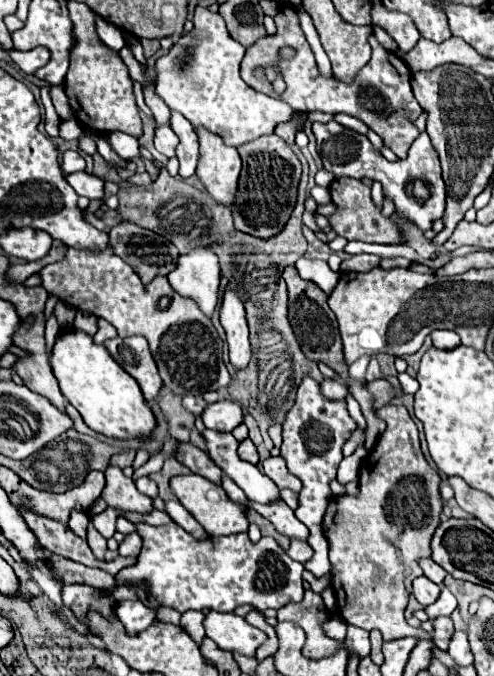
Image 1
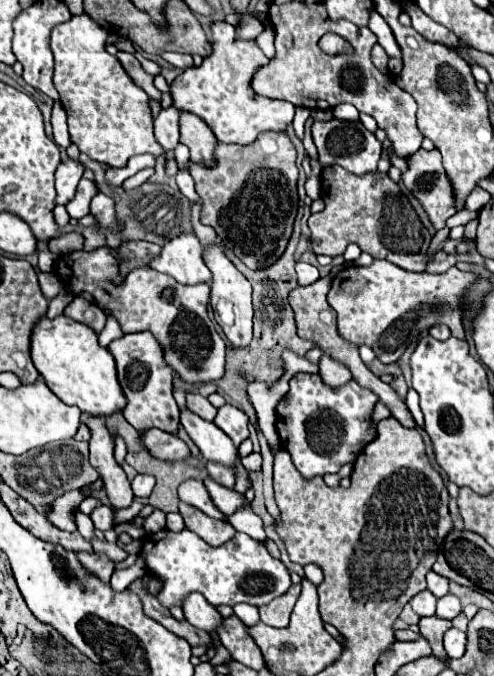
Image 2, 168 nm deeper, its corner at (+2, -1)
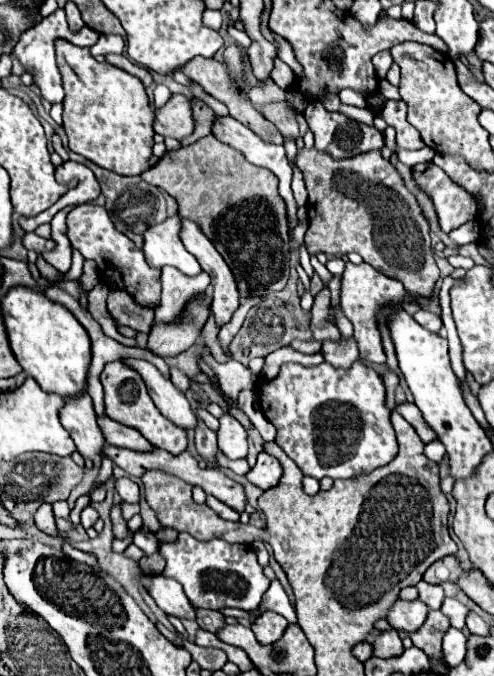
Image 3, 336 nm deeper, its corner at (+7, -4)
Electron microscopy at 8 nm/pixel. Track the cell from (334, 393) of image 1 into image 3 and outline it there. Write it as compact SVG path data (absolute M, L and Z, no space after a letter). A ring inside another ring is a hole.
M354 338L350 342L344 342L344 340L324 342L322 354L324 354L324 362L332 364L334 368L350 368L360 358Z

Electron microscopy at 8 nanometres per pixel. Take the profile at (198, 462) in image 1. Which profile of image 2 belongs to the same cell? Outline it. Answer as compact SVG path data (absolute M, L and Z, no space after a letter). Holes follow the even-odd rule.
M147 429L141 433L143 447L161 461L189 459L189 447L177 437L159 429Z

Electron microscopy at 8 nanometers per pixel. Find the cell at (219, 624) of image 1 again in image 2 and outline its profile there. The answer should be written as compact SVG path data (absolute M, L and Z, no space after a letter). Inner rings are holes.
M189 593L183 603L181 603L183 615L185 619L203 631L215 631L217 625L221 625L223 617L217 613L217 609L213 605L209 605L205 601L205 597L201 597L201 593Z

